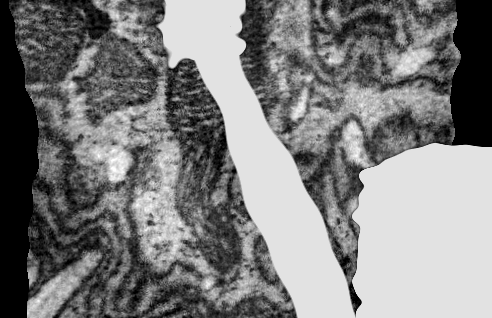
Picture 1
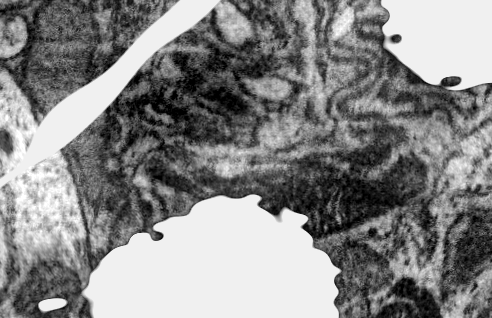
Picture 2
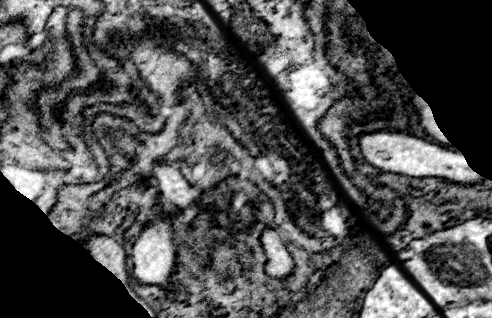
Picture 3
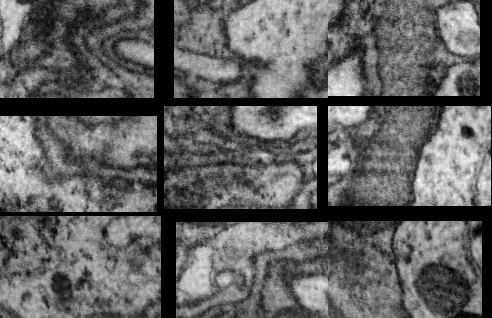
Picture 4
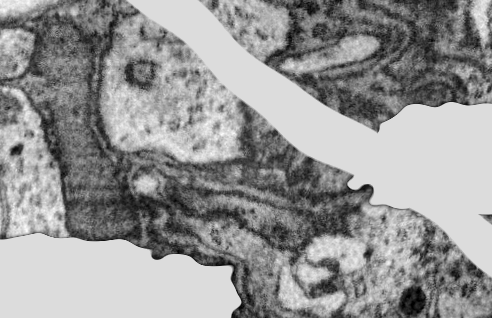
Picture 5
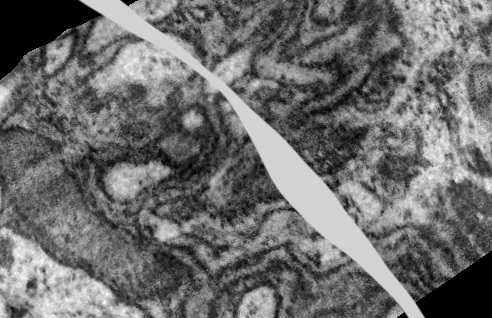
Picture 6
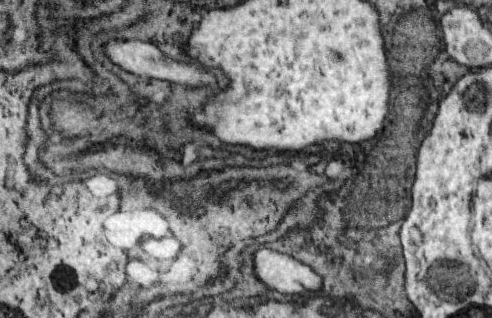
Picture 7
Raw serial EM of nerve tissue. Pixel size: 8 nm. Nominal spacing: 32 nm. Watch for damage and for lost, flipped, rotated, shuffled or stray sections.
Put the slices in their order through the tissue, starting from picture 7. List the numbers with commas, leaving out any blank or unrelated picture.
7, 5, 4, 6, 3, 2, 1

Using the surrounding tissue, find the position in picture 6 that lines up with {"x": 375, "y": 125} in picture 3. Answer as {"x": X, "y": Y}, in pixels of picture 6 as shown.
{"x": 276, "y": 305}

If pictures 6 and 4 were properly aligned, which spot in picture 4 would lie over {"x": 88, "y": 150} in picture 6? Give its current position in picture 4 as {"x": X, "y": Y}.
{"x": 351, "y": 51}

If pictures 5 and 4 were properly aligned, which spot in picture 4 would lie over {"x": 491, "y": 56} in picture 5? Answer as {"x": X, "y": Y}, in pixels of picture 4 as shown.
{"x": 0, "y": 61}

